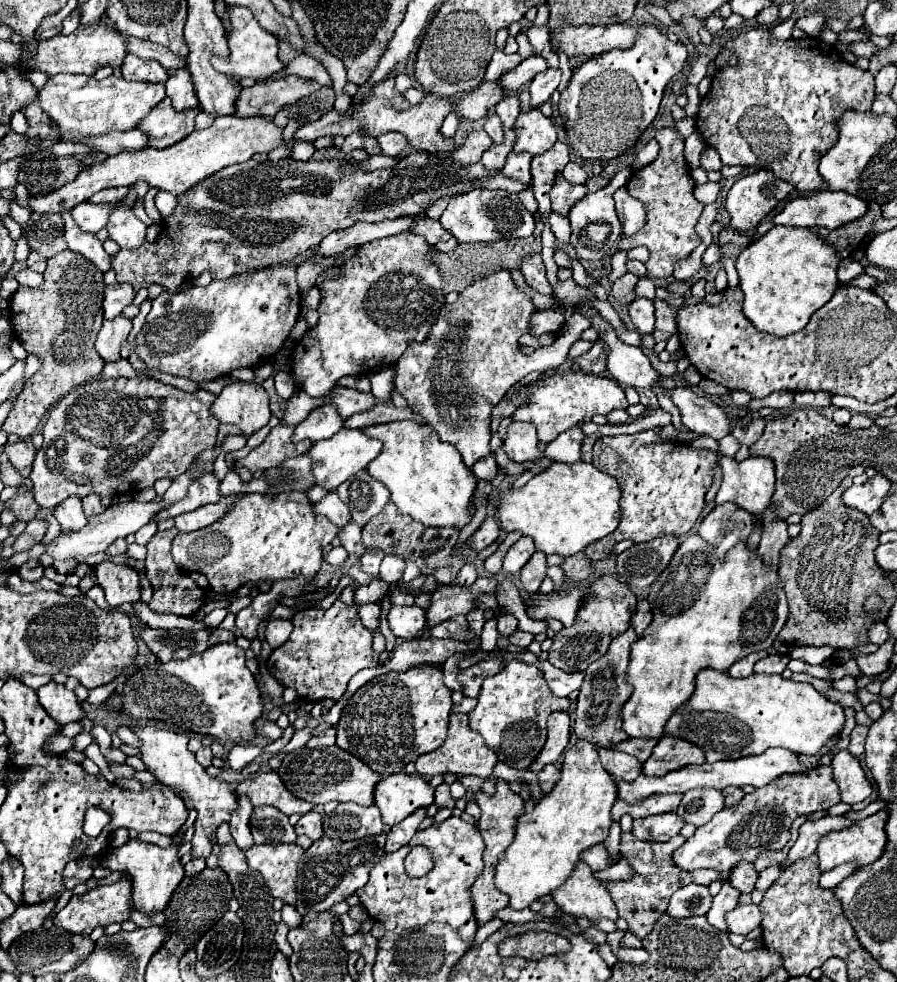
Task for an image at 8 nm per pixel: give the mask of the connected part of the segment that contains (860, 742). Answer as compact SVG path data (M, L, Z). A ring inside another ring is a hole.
M857 724L850 734L848 751L856 757L860 757L864 753L868 730L869 728L867 726Z

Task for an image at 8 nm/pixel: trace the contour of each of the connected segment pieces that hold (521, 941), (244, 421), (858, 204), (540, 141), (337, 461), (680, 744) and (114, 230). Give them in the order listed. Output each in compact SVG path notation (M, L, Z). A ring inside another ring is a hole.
M527 932L515 938L503 940L499 946L501 956L521 956L525 960L541 960L545 956L565 954L569 940L551 932Z
M255 382L227 384L211 410L219 422L239 426L243 436L251 436L271 418L269 394Z
M821 190L809 196L799 196L791 200L781 214L773 218L775 224L783 226L823 226L823 228L839 228L867 212L869 204L849 192Z
M539 108L521 112L515 122L517 140L513 150L515 152L529 152L533 156L543 154L549 150L557 140L557 130L551 118L543 116Z
M343 428L341 432L337 432L337 436L327 438L327 440L317 440L313 442L309 454L313 458L313 474L315 474L315 482L321 488L333 490L337 488L341 482L345 482L349 476L353 476L355 472L359 472L361 468L367 468L369 462L381 452L381 442L375 438L365 436L363 430L349 430Z
M663 736L653 754L643 764L643 772L647 776L665 776L671 770L679 770L689 764L703 764L705 752L697 748L689 740L677 740L675 736Z
M131 186L129 188L125 200L121 200L119 206L113 208L105 226L109 230L109 238L113 238L121 248L141 246L147 232L147 226L133 214L133 202L137 200L137 194L131 190Z

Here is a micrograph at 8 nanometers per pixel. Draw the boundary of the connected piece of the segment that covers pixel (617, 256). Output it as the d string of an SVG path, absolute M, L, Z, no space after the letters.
M617 250L611 258L611 266L613 266L613 272L611 272L611 280L617 280L625 274L625 264L627 264L627 252L625 250Z

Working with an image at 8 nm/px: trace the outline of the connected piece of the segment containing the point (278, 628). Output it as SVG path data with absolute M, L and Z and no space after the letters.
M269 620L265 628L265 638L271 644L271 648L281 646L291 636L291 622L289 620Z

